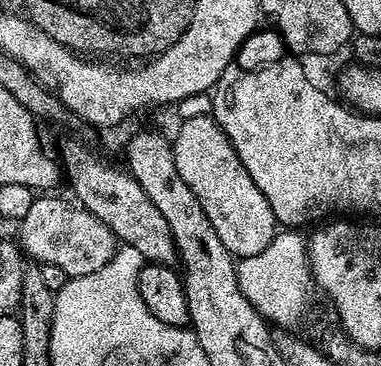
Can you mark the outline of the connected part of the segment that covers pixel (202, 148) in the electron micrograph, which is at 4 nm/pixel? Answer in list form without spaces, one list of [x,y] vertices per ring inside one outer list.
[[[200,115],[185,119],[178,126],[171,141],[175,167],[203,206],[215,233],[234,258],[242,259],[261,253],[274,239],[278,222],[271,212],[271,205],[267,204],[267,199],[239,161],[230,139],[212,116]]]

